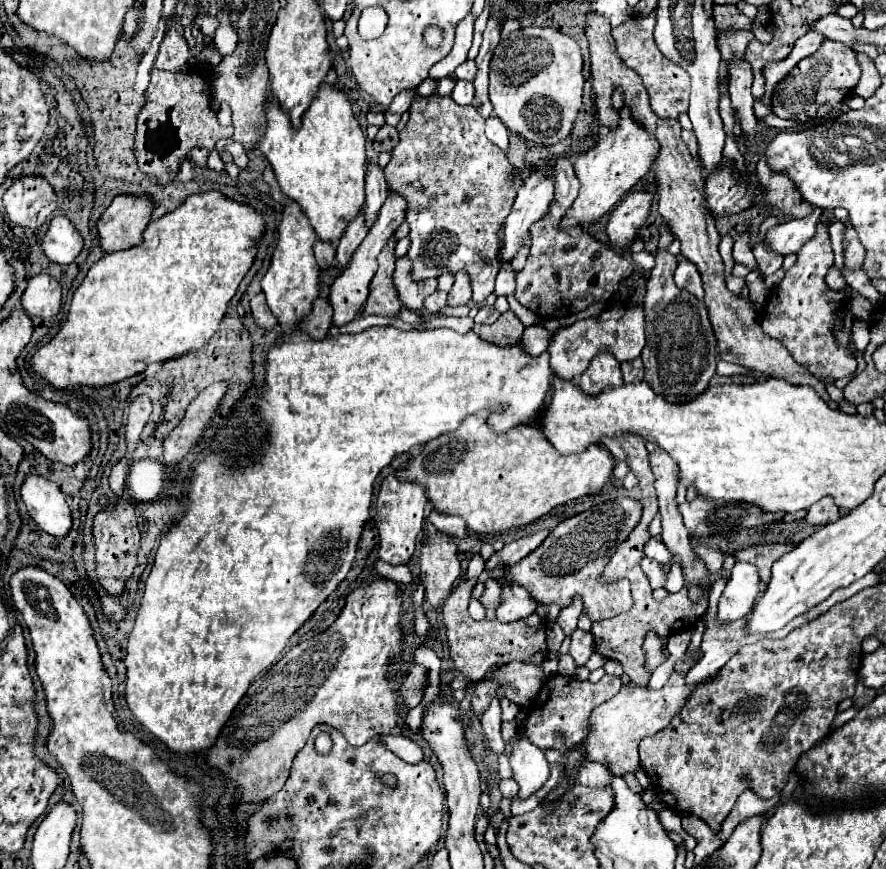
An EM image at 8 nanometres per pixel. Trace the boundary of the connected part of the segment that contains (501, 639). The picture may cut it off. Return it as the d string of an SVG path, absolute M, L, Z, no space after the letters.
M476 580L462 582L452 590L452 594L446 598L442 616L446 626L446 640L450 646L450 656L454 660L454 666L460 674L464 674L470 682L478 682L494 664L504 664L510 660L530 662L540 666L546 658L546 624L538 614L532 614L524 620L502 624L496 618L492 620L472 620L468 614L468 598L474 588Z

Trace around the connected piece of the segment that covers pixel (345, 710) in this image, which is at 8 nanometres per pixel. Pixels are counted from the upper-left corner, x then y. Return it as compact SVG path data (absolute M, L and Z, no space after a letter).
M376 578L370 586L356 588L346 598L346 604L332 624L322 634L296 644L286 652L268 672L258 676L246 696L236 706L234 714L226 722L216 744L208 750L208 760L224 776L236 782L238 802L262 802L276 794L290 776L294 756L304 748L312 728L316 724L330 724L338 728L352 746L362 746L376 734L408 736L408 730L400 726L400 706L390 680L384 672L398 666L398 658L404 652L402 620L402 590L398 582L390 578Z

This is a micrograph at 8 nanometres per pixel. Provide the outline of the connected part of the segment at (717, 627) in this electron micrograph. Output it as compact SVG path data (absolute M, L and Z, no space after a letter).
M722 576L720 580L714 582L712 592L710 592L710 596L708 596L708 610L706 610L706 614L702 616L702 622L704 622L704 626L706 626L704 636L702 636L702 658L700 658L700 662L696 662L696 664L692 666L692 670L686 672L686 684L688 684L688 686L694 686L694 684L698 684L698 682L702 682L702 680L706 680L706 678L710 678L710 676L714 676L744 644L750 644L750 642L754 642L754 640L758 638L758 636L750 636L750 634L744 634L744 632L742 632L744 620L728 620L728 622L724 622L724 620L718 618L718 612L716 612L716 596L722 594L724 586L726 586L726 578Z

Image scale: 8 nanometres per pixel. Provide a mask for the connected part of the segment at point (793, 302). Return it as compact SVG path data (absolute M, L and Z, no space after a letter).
M824 214L822 224L816 228L816 236L798 250L796 264L786 272L782 282L770 290L762 308L762 330L782 342L798 364L810 366L810 372L819 380L826 377L838 380L856 370L856 360L846 350L840 350L832 338L832 314L836 312L836 306L846 304L846 300L844 294L830 290L824 282L828 268L834 264L828 224Z

